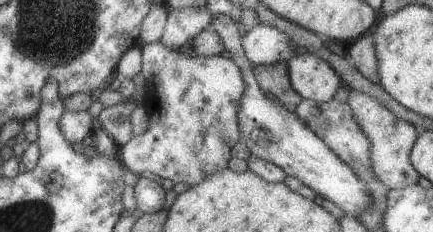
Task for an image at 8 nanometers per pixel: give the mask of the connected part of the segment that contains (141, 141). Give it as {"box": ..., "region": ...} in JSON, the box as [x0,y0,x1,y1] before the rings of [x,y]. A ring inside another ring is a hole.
{"box":[118,42,246,186],"region":[[[155,42],[151,44],[146,44],[142,49],[142,74],[146,79],[149,87],[148,99],[154,107],[154,111],[151,114],[149,131],[145,135],[133,136],[126,144],[119,147],[118,157],[122,165],[126,170],[131,171],[133,174],[141,176],[143,171],[151,171],[155,175],[159,175],[162,179],[171,179],[173,183],[189,183],[191,186],[202,182],[207,179],[210,175],[219,173],[223,169],[227,168],[228,161],[231,159],[231,150],[233,146],[241,140],[241,132],[239,129],[238,113],[240,107],[242,106],[242,97],[244,96],[244,91],[246,88],[242,71],[240,67],[229,57],[223,57],[219,54],[216,56],[197,56],[189,57],[181,53],[179,50],[172,50],[165,47],[163,43]]]}

